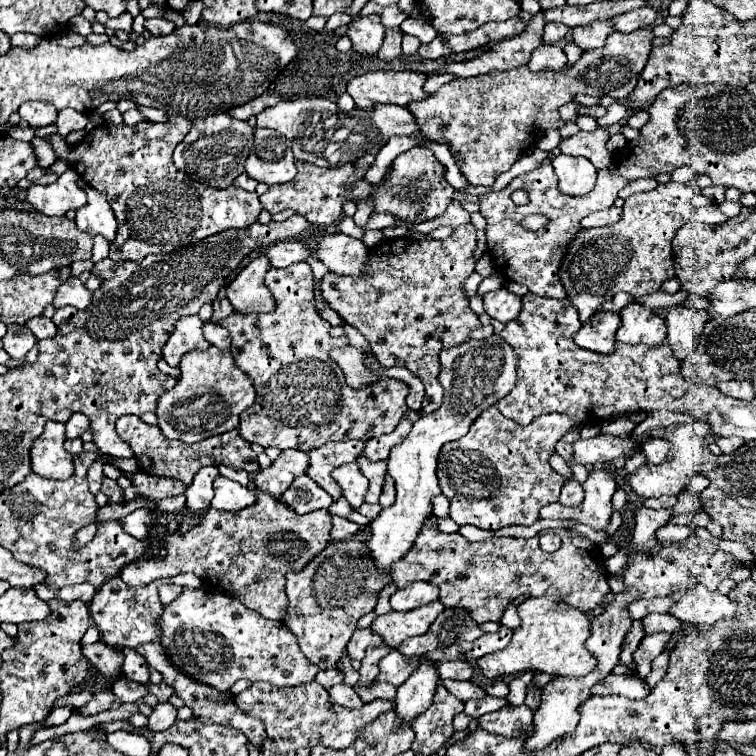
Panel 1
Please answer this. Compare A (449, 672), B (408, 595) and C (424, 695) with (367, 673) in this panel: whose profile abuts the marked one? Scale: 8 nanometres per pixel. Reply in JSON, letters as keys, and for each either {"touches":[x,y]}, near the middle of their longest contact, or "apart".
{"A":"apart","B":"apart","C":"apart"}

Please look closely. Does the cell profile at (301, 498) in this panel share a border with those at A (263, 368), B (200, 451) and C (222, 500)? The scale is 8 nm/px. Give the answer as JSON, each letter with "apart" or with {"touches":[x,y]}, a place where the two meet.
{"A":"apart","B":"apart","C":"apart"}

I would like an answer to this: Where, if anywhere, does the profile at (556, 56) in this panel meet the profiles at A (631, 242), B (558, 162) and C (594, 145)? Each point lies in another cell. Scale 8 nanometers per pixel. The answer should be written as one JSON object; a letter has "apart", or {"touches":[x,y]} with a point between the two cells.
{"A":"apart","B":"apart","C":"apart"}

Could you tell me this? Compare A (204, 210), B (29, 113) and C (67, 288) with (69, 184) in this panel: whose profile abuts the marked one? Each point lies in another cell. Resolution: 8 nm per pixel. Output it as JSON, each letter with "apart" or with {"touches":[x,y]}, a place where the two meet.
{"A":{"touches":[75,171]},"B":"apart","C":"apart"}

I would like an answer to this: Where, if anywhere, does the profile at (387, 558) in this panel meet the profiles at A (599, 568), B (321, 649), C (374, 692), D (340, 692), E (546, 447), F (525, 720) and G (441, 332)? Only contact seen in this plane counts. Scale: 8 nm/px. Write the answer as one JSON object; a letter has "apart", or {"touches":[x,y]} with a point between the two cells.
{"A":{"touches":[408,550]},"B":{"touches":[371,558]},"C":"apart","D":"apart","E":{"touches":[454,440]},"F":"apart","G":{"touches":[439,375]}}

